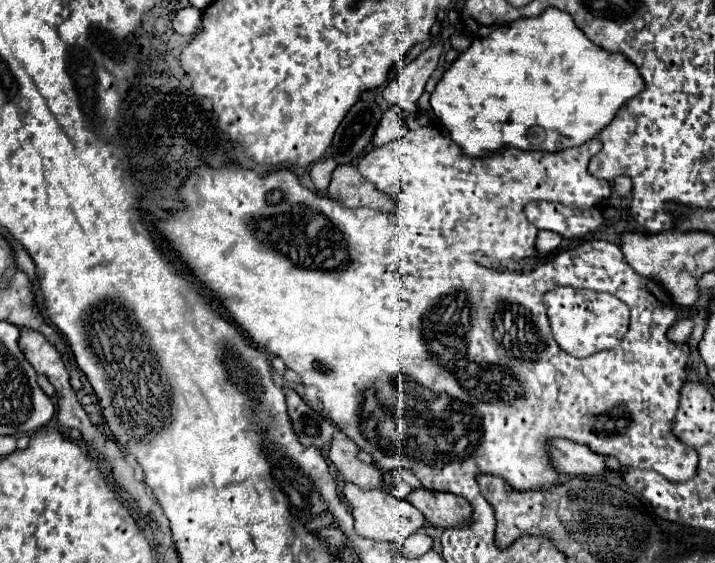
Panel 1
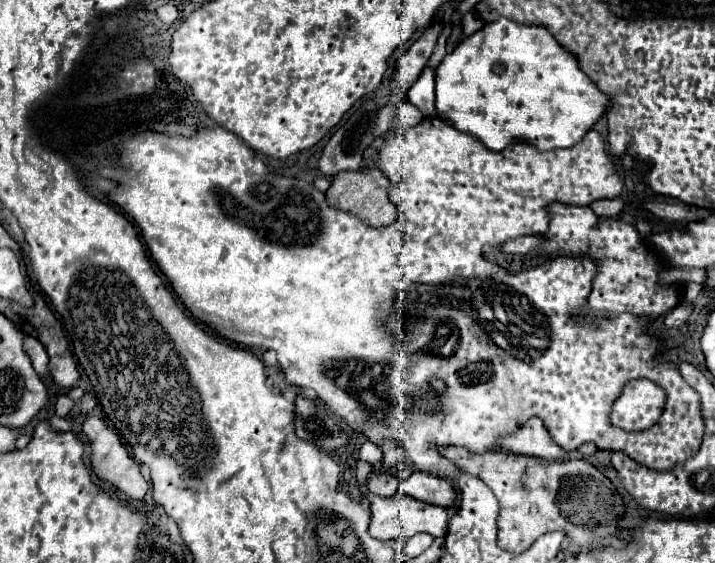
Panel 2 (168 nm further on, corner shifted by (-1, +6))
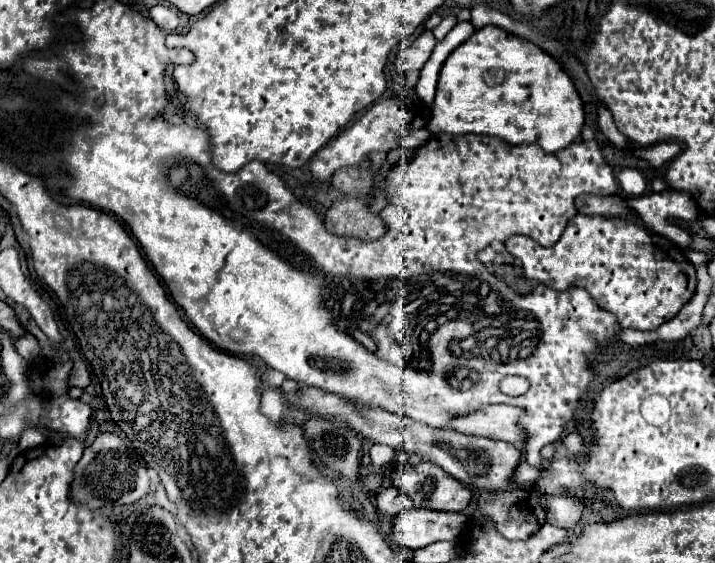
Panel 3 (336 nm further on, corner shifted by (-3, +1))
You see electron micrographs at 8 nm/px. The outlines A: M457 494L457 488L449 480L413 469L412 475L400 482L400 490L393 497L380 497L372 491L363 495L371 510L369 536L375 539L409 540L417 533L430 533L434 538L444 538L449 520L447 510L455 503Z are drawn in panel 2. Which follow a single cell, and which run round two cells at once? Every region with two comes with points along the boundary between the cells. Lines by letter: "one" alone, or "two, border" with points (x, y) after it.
A: two, border (400, 491), (404, 491), (419, 500), (436, 504), (446, 510)

